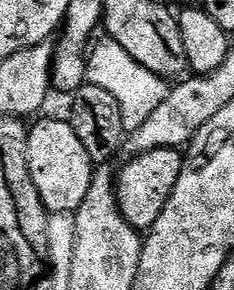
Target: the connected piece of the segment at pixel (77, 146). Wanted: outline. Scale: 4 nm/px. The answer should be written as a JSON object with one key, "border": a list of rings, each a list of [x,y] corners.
{"border":[[[37,117],[28,126],[30,176],[49,215],[72,216],[82,204],[82,200],[86,200],[86,192],[90,192],[94,163],[82,140],[78,140],[78,132],[74,132],[71,121],[64,119],[63,122],[60,118],[44,117]]]}

